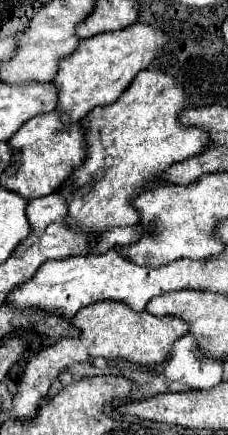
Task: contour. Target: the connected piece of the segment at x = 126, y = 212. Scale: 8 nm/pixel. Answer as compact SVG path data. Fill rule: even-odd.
M153 70L139 72L115 104L93 108L83 120L89 146L87 160L59 188L69 204L67 222L87 232L137 224L139 210L133 206L133 200L145 186L175 162L197 156L211 144L209 132L179 122L179 114L185 108L187 94L183 84L173 74Z

